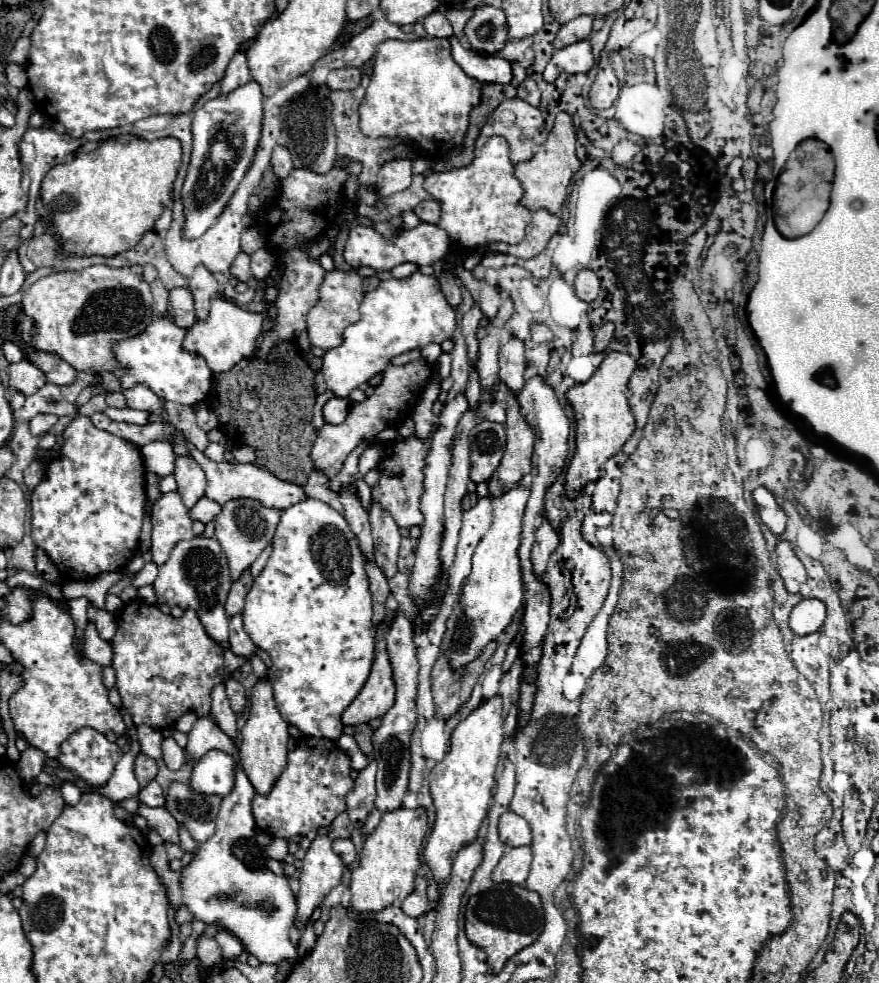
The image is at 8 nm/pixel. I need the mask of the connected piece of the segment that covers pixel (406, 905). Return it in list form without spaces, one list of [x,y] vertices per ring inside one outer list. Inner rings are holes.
[[[417,877],[415,879],[415,891],[405,897],[401,909],[409,917],[419,917],[419,915],[427,913],[427,907],[429,907],[429,901],[427,901],[427,881],[425,881],[425,877]]]

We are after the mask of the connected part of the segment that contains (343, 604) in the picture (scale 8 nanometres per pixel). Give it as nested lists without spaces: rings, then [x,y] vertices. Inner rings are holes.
[[[307,497],[281,513],[271,557],[261,575],[255,577],[245,599],[245,609],[241,613],[245,631],[273,661],[269,681],[273,685],[277,709],[287,723],[309,737],[331,741],[341,737],[341,713],[357,697],[371,671],[375,657],[375,625],[371,621],[373,603],[363,565],[365,557],[345,517],[327,503]]]

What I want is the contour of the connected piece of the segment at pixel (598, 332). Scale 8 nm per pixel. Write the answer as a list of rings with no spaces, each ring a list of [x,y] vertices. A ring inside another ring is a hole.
[[[605,323],[605,325],[601,325],[601,327],[597,327],[595,329],[595,337],[593,337],[593,349],[597,351],[597,353],[601,353],[601,351],[605,351],[607,349],[607,345],[611,343],[611,339],[613,339],[613,323]]]

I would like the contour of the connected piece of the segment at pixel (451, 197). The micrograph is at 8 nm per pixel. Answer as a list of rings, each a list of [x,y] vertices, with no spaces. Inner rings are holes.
[[[489,137],[479,155],[471,165],[431,173],[425,179],[425,189],[439,201],[441,219],[439,227],[447,231],[451,239],[451,251],[465,257],[473,251],[483,249],[487,243],[519,243],[525,235],[525,227],[531,221],[531,211],[525,209],[519,199],[523,195],[521,183],[513,175],[513,165],[509,159],[509,145],[503,137]]]

